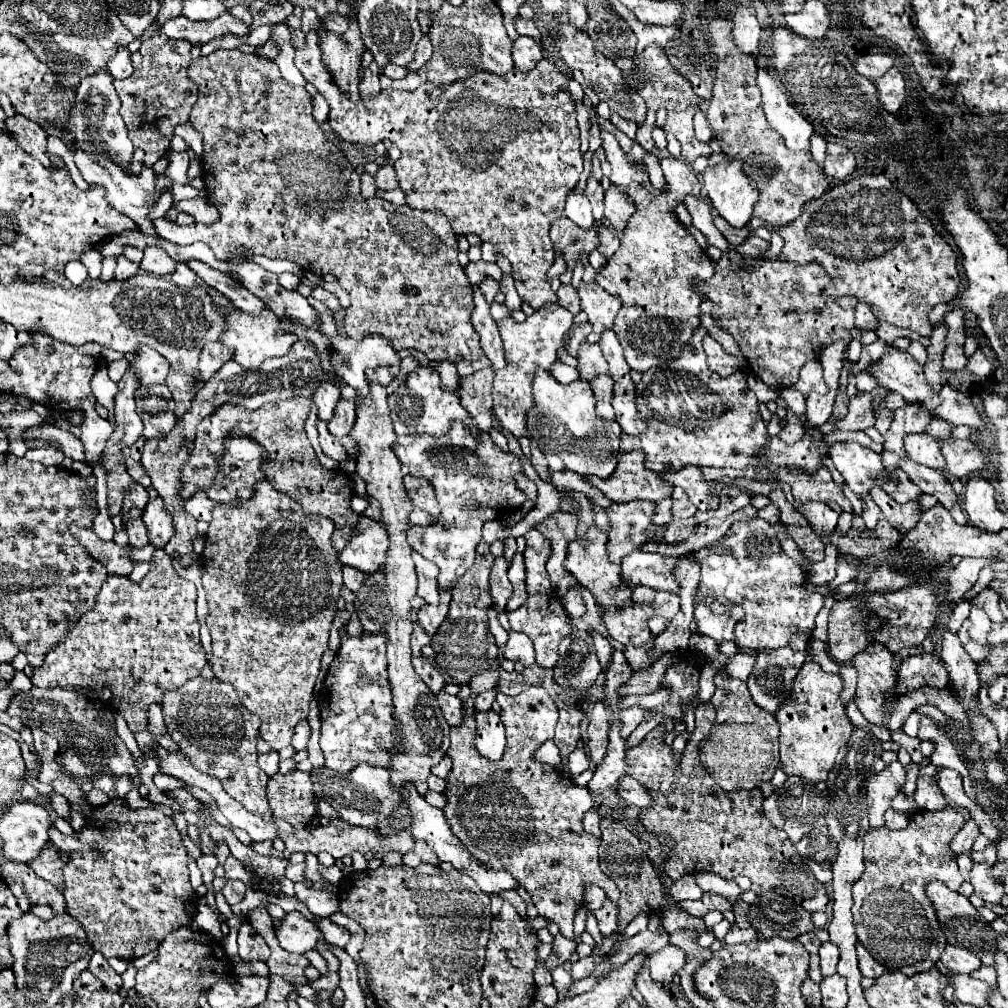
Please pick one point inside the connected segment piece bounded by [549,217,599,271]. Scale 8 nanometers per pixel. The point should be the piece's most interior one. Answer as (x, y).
(569, 240)

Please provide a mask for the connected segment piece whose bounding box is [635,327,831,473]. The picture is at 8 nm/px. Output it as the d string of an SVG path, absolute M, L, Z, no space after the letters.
M699 327L679 359L675 359L667 367L651 367L649 371L643 373L641 383L635 387L637 407L641 411L643 421L647 423L647 431L641 435L645 465L649 469L655 469L657 473L677 471L687 465L701 465L713 469L745 469L757 465L757 467L771 467L773 471L777 471L779 467L799 467L803 473L817 473L817 469L825 465L831 447L829 443L823 441L825 433L819 427L809 427L805 431L805 437L799 439L795 445L787 445L783 439L769 439L767 425L763 423L757 409L757 397L753 395L753 391L749 391L745 375L735 373L733 379L723 379L717 373L709 371L707 357L701 345L705 335L707 331Z

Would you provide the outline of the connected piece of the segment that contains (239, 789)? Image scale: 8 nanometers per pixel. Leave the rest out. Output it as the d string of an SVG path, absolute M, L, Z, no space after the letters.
M195 677L181 689L165 693L161 709L169 735L179 749L191 757L193 767L201 773L217 777L235 801L265 821L271 821L273 815L265 797L269 777L257 765L257 737L261 719L241 705L235 689L219 679L207 681L203 677Z

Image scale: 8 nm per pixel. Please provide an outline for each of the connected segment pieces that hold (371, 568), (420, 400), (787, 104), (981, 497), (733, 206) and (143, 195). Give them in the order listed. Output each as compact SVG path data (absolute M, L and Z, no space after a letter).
M363 515L353 531L351 543L339 553L339 561L363 573L383 571L387 561L387 541L389 533L385 531L383 521L373 521Z
M417 367L413 373L409 373L405 385L399 387L395 395L391 395L391 419L397 435L433 435L441 437L449 431L451 421L461 419L467 423L467 427L473 427L471 415L461 407L461 399L455 391L445 391L441 385L441 377L431 367Z
M759 53L757 55L757 85L763 93L763 109L765 115L775 131L781 131L785 145L789 149L803 149L809 151L809 137L813 135L813 125L795 111L785 85L779 79L773 79L771 67L769 67L769 55Z
M973 477L967 481L965 511L971 525L983 531L1001 531L1007 527L1007 515L997 507L995 487L983 477Z
M725 159L713 167L707 167L703 173L707 197L711 199L713 207L719 211L719 215L733 227L745 227L753 213L753 203L759 199L759 189L753 179L749 179L743 171L743 161Z
M69 149L71 153L73 153L73 157L75 157L75 165L77 165L77 169L81 171L81 175L83 175L83 179L89 183L89 185L99 185L99 187L103 187L105 189L105 199L117 209L117 211L121 211L123 215L127 215L127 217L131 217L135 223L137 223L137 227L143 231L143 233L147 233L147 235L153 235L153 237L159 237L157 235L157 231L155 231L155 225L153 225L153 221L149 219L149 213L155 209L155 171L153 169L149 169L149 167L143 167L143 171L139 173L139 175L125 175L117 165L113 165L107 157L101 157L101 155L97 155L97 157L93 157L93 155L89 155L89 153L85 153L85 151L81 151L81 149Z

